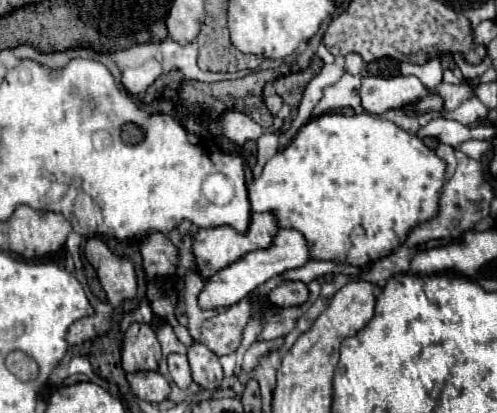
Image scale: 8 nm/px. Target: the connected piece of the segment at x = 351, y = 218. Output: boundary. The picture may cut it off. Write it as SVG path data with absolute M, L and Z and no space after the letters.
M329 112L329 114L321 114L317 118L311 118L293 138L293 142L277 152L263 168L263 174L259 178L255 178L253 182L247 184L249 188L249 200L251 200L251 208L253 212L273 212L277 226L279 228L293 228L297 232L303 234L307 248L311 250L311 258L313 260L331 260L335 264L349 264L349 266L365 266L367 262L373 260L381 260L385 256L389 256L395 248L399 248L407 234L417 226L423 224L431 218L435 218L439 214L439 196L445 184L445 162L437 156L435 150L431 150L429 146L425 146L425 142L421 138L417 138L415 134L399 128L397 124L389 122L389 120L381 120L381 116L369 114L369 112L361 112L361 114L353 114L353 116L345 116L345 114L337 114L337 112Z

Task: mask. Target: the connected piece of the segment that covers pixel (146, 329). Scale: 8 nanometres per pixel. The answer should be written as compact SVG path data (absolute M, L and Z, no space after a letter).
M131 324L123 338L123 370L157 370L161 360L161 346L155 330L147 324Z

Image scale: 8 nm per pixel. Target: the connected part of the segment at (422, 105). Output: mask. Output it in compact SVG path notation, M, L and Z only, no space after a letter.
M425 96L417 102L417 110L419 112L427 112L427 110L441 110L443 100L439 96Z

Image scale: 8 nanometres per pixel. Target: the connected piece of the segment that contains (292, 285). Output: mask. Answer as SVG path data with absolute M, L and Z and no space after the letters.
M283 282L279 284L275 290L269 292L267 300L279 308L291 308L291 306L299 306L309 298L309 290L305 282Z

